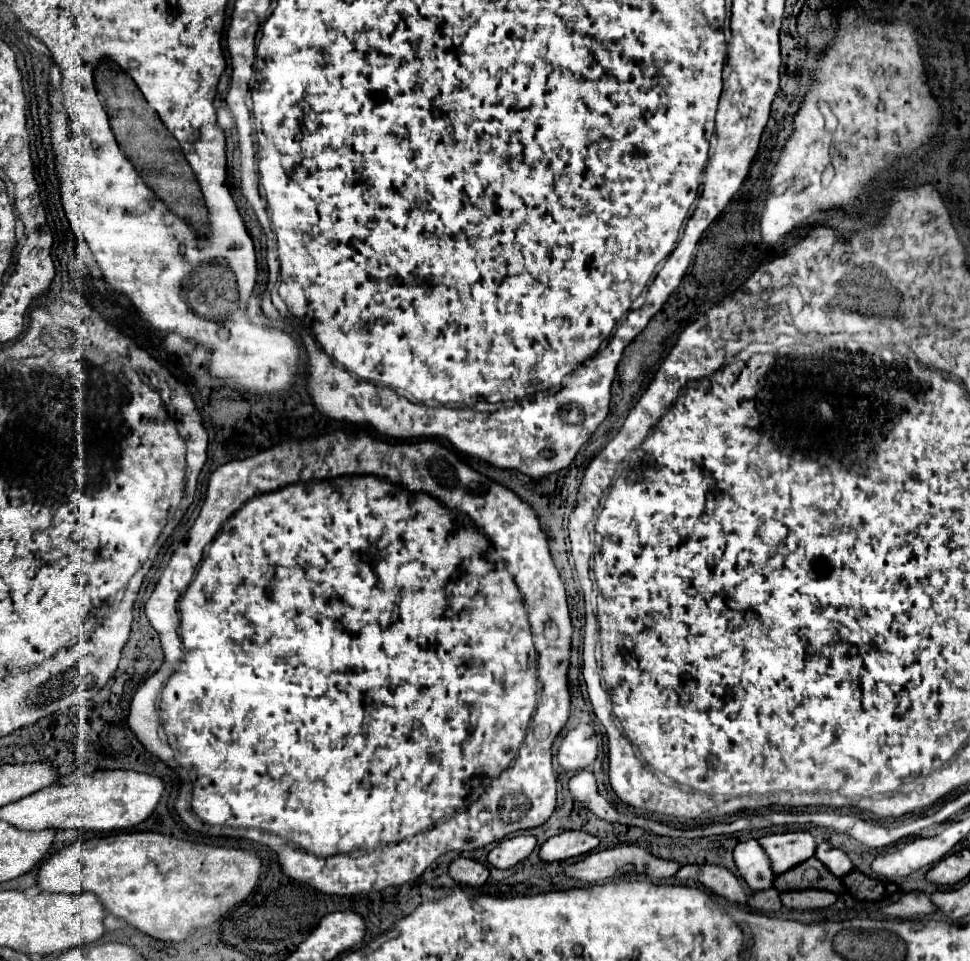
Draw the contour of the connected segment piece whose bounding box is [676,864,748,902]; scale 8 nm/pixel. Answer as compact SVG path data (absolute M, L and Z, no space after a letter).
M682 866L676 872L678 878L692 878L704 884L708 890L712 890L718 896L728 898L730 902L746 902L746 894L742 890L742 884L736 880L732 872L728 872L722 866Z

